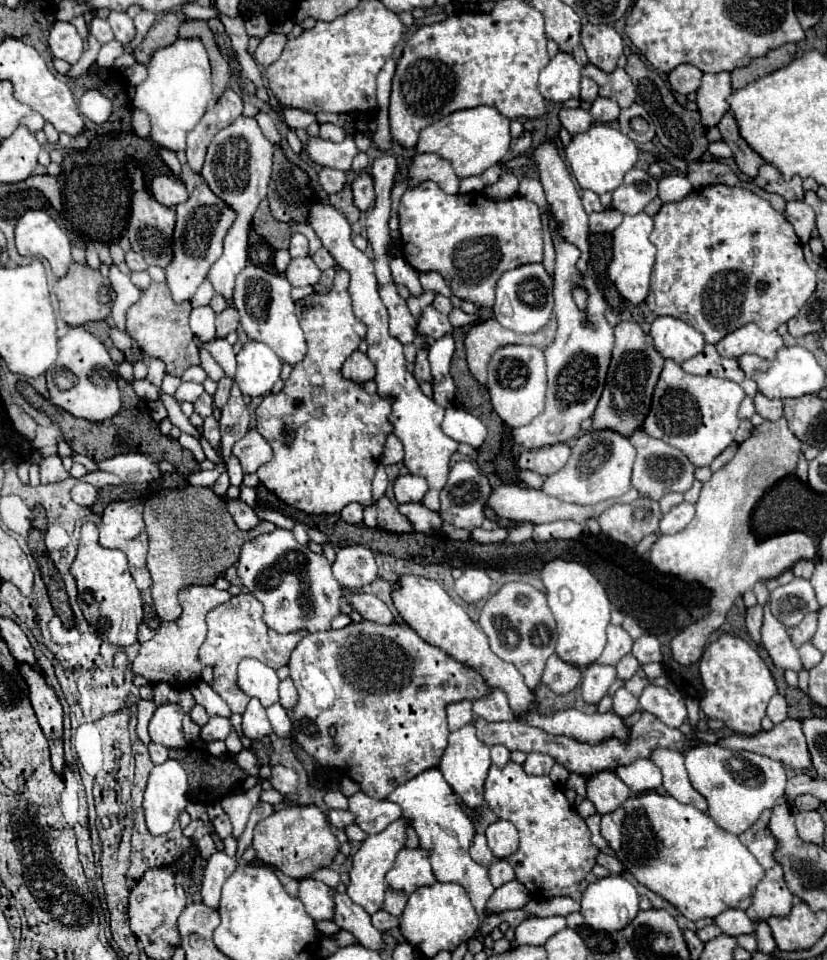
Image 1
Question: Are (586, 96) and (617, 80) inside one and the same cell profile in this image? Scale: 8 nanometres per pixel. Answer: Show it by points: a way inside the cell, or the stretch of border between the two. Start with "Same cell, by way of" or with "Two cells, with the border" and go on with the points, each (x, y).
Two cells, with the border (582, 77), (589, 77), (591, 78), (591, 80), (594, 80), (597, 83), (599, 97)

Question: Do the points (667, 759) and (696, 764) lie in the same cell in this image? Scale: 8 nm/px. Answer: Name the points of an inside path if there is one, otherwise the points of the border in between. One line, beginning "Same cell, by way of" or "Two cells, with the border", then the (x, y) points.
Two cells, with the border (685, 753), (684, 763), (688, 772), (689, 780), (691, 781), (693, 788), (695, 788), (697, 792), (700, 792), (707, 799), (708, 813)

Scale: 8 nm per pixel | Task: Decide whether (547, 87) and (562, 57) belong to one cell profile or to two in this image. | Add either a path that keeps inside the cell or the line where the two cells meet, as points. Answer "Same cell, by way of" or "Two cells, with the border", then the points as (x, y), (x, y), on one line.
Same cell, by way of (557, 65)

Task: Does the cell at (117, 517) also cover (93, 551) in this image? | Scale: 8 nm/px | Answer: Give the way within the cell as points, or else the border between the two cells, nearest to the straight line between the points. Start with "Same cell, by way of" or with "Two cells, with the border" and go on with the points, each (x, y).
Two cells, with the border (98, 526), (99, 542), (101, 543), (101, 546), (110, 549), (122, 550), (127, 555), (131, 576), (135, 579), (137, 588), (140, 591)

